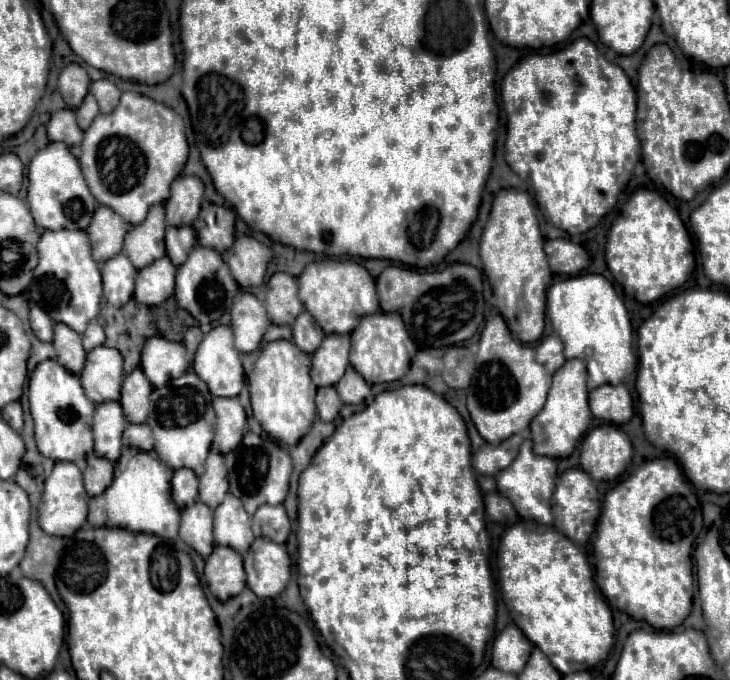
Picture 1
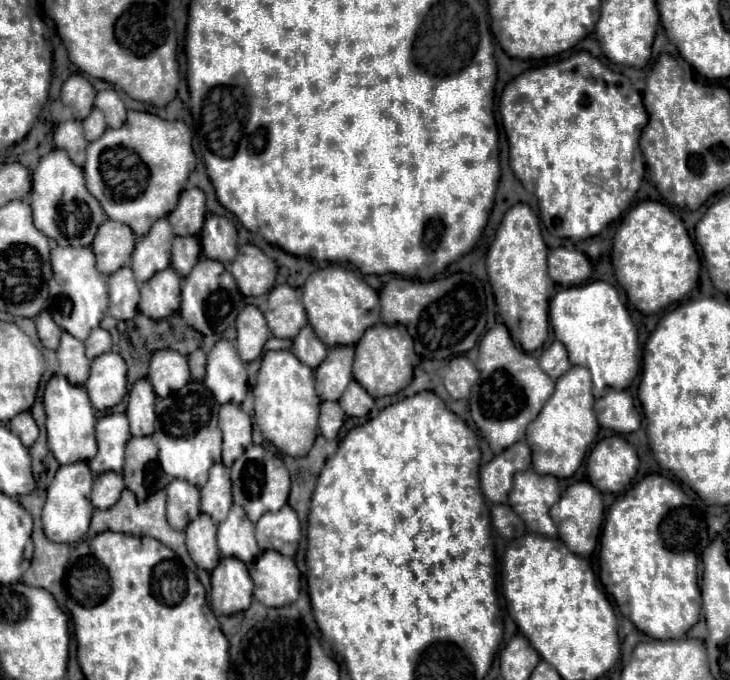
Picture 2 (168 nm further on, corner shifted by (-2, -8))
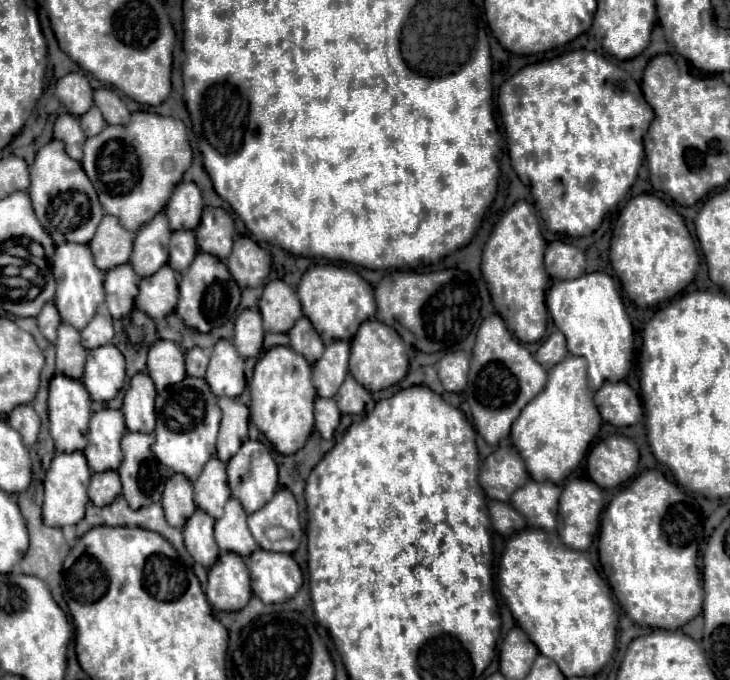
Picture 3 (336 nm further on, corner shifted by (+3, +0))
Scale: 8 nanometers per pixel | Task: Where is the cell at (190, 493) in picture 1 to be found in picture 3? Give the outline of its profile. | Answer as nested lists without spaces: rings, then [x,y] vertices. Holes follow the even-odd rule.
[[[172,474],[166,480],[166,488],[162,494],[162,508],[166,514],[166,522],[170,526],[182,528],[182,524],[196,510],[192,500],[192,484],[182,474]]]

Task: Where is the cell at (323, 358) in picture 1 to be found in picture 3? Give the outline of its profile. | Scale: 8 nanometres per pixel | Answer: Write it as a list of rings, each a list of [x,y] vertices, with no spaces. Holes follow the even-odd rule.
[[[336,340],[326,346],[322,358],[312,364],[312,382],[318,396],[332,398],[348,374],[350,342]]]

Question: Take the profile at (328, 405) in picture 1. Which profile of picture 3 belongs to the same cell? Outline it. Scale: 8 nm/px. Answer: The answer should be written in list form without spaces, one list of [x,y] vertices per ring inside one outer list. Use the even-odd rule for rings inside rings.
[[[316,398],[314,402],[314,418],[316,418],[316,430],[324,440],[332,438],[338,422],[340,422],[340,410],[332,398]]]

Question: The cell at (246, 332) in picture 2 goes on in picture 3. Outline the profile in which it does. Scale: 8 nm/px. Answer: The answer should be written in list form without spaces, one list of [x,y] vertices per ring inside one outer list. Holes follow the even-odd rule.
[[[246,308],[236,318],[236,330],[234,330],[234,346],[242,358],[258,356],[262,348],[262,316],[256,308]]]

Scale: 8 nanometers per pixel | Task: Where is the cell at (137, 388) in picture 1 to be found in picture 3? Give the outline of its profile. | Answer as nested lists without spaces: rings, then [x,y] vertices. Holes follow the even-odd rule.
[[[136,374],[130,378],[130,386],[124,396],[122,414],[130,432],[152,432],[156,424],[154,416],[154,382],[148,374]]]

